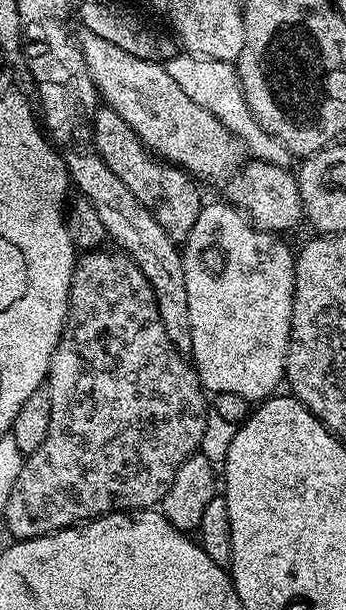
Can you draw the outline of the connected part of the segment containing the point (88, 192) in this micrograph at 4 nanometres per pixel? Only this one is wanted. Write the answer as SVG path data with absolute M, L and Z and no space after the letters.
M74 150L70 155L65 155L69 181L78 185L77 193L92 202L103 230L110 238L114 237L113 245L129 254L140 272L144 272L156 296L156 308L160 312L164 332L168 332L168 340L172 340L183 356L192 355L192 320L188 313L188 288L184 281L184 264L179 247L167 236L164 228L160 228L148 208L144 208L144 204L140 204L136 196L128 192L128 188L124 188L124 180L120 180L120 176L116 176L116 172L112 172L112 168L108 168L108 164L104 164L97 153L87 150Z

